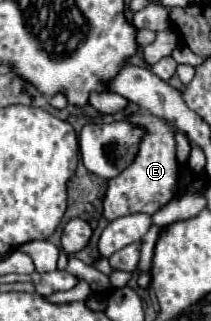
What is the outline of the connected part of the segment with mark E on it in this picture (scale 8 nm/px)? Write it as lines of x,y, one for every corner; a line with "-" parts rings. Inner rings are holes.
138,110
130,116
126,116
126,122
130,122
132,126
144,128
144,136
140,138
140,146
138,146
138,154
136,154
134,162
126,170
122,170
116,178
108,180
104,202
102,202
104,204
102,216
108,222
112,222
120,216
126,216
126,214
134,214
134,212
146,212
152,216
156,210
160,210
164,204
168,204
176,192
178,160
176,160
174,136
176,136
178,128
158,116
146,114
144,110

